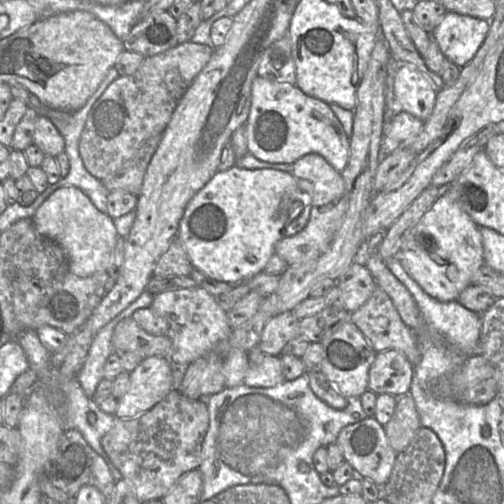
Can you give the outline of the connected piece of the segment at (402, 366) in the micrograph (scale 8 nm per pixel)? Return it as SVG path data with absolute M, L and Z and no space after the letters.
M400 350L377 352L369 369L368 390L376 394L409 393L414 366Z

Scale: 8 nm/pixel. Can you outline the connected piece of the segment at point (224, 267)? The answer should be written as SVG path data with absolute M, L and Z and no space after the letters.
M235 165L218 171L189 201L179 223L177 239L183 245L193 268L216 281L247 283L264 271L279 240L305 228L311 208L312 194L301 189L297 178L291 173L274 169L248 170Z

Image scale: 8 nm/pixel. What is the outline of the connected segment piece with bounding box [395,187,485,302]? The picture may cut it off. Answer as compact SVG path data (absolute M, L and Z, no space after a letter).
M449 187L415 225L397 258L407 274L432 298L440 302L457 301L484 263L483 239L479 226L454 200Z

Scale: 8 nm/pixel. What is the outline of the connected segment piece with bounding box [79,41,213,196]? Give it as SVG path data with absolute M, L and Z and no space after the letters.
M188 41L145 57L135 73L119 76L94 103L81 133L79 154L86 170L103 181L108 192L140 193L147 167L177 104L212 54L213 48Z

